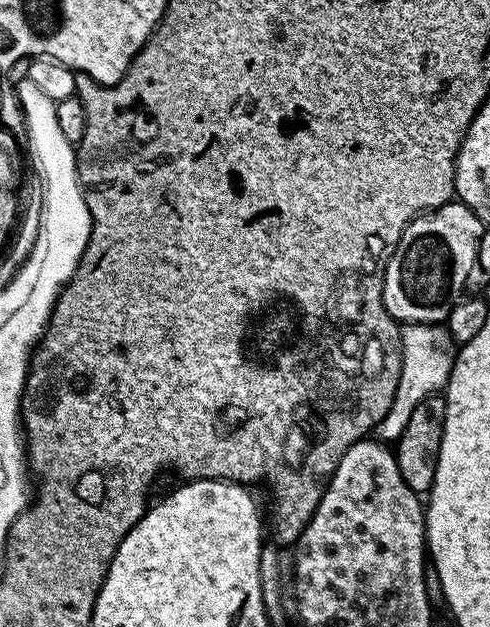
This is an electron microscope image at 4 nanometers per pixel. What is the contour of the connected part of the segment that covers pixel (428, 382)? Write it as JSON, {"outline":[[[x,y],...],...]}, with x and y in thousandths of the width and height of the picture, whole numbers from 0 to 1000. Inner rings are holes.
{"outline":[[[824,515],[818,520],[818,600],[798,654],[769,679],[765,692],[776,703],[806,705],[847,654],[847,644],[902,624],[914,614],[924,585],[924,544],[914,525],[886,515]]]}

